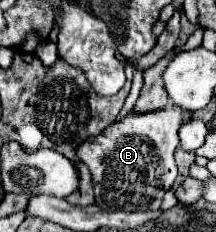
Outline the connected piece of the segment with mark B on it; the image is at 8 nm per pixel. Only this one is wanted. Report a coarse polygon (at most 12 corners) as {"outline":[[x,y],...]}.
{"outline":[[179,106],[77,146],[103,210],[155,212],[177,178]]}

